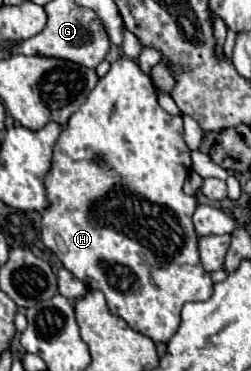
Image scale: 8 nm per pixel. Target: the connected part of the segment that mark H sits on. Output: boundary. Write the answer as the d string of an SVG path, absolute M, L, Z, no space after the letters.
M120 57L110 65L110 71L98 81L94 91L88 95L86 103L64 125L64 131L62 131L62 135L60 135L56 147L54 147L52 169L48 171L48 175L44 179L46 193L48 193L48 199L50 199L48 209L42 213L42 241L44 241L44 245L52 253L56 253L56 257L64 263L64 267L76 279L80 279L88 289L102 291L106 295L108 307L114 315L122 317L134 331L138 331L146 337L152 337L154 341L164 341L164 343L168 343L172 339L172 335L178 331L182 305L188 303L188 301L206 301L212 295L212 287L214 287L210 273L202 267L200 255L198 255L198 235L196 235L194 225L192 225L192 213L196 209L196 199L188 197L182 191L182 183L184 183L188 169L192 165L190 149L186 147L182 135L184 135L182 117L180 115L168 115L158 105L156 91L154 91L150 77L146 73L142 73L142 69L138 67L136 61L132 61L128 57Z

